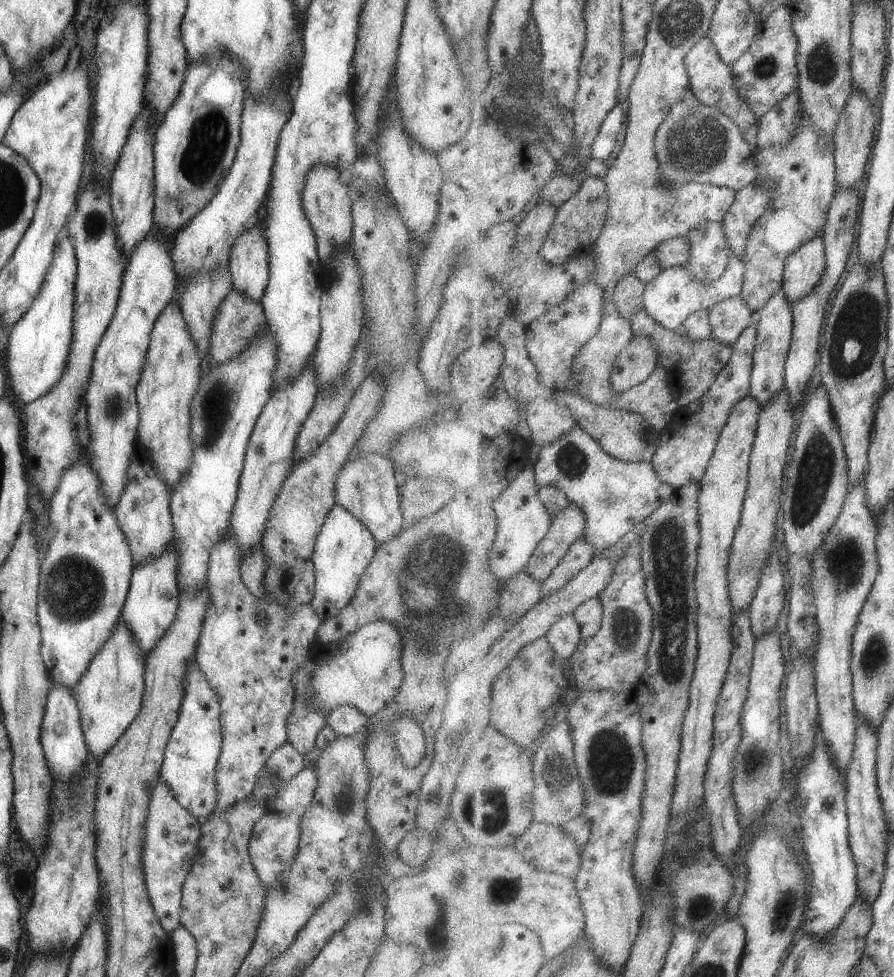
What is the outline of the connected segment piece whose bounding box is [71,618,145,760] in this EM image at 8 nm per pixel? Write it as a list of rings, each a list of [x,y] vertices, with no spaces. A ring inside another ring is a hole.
[[[119,618],[114,632],[92,656],[87,670],[71,690],[79,709],[83,740],[88,752],[97,760],[115,744],[139,710],[144,689],[144,662],[145,655]]]

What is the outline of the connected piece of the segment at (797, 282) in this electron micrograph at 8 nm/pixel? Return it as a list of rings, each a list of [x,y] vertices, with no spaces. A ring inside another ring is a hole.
[[[821,233],[786,260],[783,288],[792,310],[793,303],[809,297],[822,284],[826,270],[826,244]]]

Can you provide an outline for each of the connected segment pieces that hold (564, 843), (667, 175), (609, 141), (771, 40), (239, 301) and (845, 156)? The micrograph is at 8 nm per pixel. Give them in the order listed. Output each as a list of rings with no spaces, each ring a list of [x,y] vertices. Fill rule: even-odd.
[[[533,822],[525,836],[517,841],[517,851],[521,852],[523,858],[526,858],[536,867],[544,868],[550,873],[562,874],[573,880],[577,878],[582,867],[582,856],[578,841],[565,835],[560,826],[549,823]]]
[[[693,98],[674,104],[670,115],[659,127],[655,148],[663,182],[672,187],[709,183],[740,191],[760,176],[755,148],[742,137],[739,125],[719,109]]]
[[[618,104],[605,119],[597,138],[592,144],[593,157],[599,160],[609,160],[611,158],[611,154],[615,150],[615,144],[617,144],[617,138],[619,138],[619,132],[625,126],[625,120],[628,120],[626,105]]]
[[[775,7],[767,20],[758,23],[757,34],[750,50],[732,64],[735,88],[759,119],[800,89],[798,36],[794,33],[792,19],[788,7]]]
[[[231,289],[217,307],[216,315],[211,323],[208,354],[218,365],[229,362],[242,353],[250,344],[252,337],[257,337],[266,326],[266,320],[260,301],[248,299],[235,289]]]
[[[855,91],[847,103],[846,110],[843,111],[842,118],[838,122],[838,130],[834,138],[836,147],[834,150],[836,160],[836,181],[839,189],[853,189],[855,184],[865,176],[869,156],[873,150],[873,140],[875,140],[875,124],[877,124],[875,108],[873,108],[866,97]]]

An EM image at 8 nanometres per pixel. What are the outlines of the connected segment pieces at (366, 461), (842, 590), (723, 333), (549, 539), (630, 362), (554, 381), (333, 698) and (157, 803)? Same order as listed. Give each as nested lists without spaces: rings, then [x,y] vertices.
[[[365,453],[360,457],[347,458],[337,473],[334,484],[334,504],[350,512],[372,534],[377,545],[388,543],[402,528],[402,514],[398,502],[399,491],[393,475],[392,462],[387,457]]]
[[[866,478],[846,498],[842,514],[826,536],[826,542],[814,556],[814,574],[810,583],[818,606],[820,647],[815,654],[818,725],[827,738],[827,750],[835,764],[847,774],[857,740],[857,713],[854,703],[854,680],[851,670],[852,638],[859,615],[878,580],[878,528],[875,516],[866,505]]]
[[[733,297],[709,310],[712,336],[720,343],[733,346],[756,320],[755,312],[743,297]]]
[[[570,505],[559,513],[530,558],[525,568],[528,575],[540,583],[551,577],[554,568],[562,563],[570,548],[580,540],[585,525],[585,515],[578,506]]]
[[[634,335],[631,344],[623,349],[622,355],[614,362],[610,381],[620,393],[645,382],[659,362],[658,350],[646,336]]]
[[[597,282],[582,284],[565,303],[555,307],[527,326],[527,348],[533,364],[537,367],[544,385],[563,391],[572,376],[572,368],[586,344],[602,330],[605,292]]]
[[[388,620],[369,621],[343,638],[337,654],[323,656],[324,662],[314,666],[306,701],[312,707],[326,710],[337,705],[354,706],[370,717],[397,692],[403,676],[401,658],[402,640],[396,626]]]
[[[157,777],[150,790],[142,849],[140,850],[140,866],[153,914],[159,921],[161,928],[171,934],[180,926],[179,911],[183,881],[193,864],[195,845],[201,836],[201,820],[179,806],[175,797],[161,777]]]

